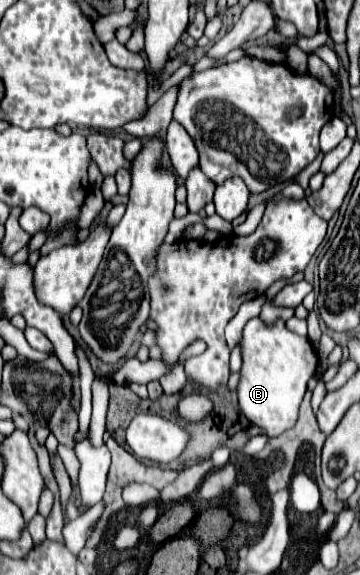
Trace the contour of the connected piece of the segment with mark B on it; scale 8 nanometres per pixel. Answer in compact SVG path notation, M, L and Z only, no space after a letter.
M254 317L244 325L238 345L242 349L242 369L236 387L240 413L250 423L266 429L270 437L276 437L294 427L298 419L298 409L306 393L306 383L316 373L318 365L314 347L310 345L308 337L300 337L288 331L284 321L266 325L260 317Z

